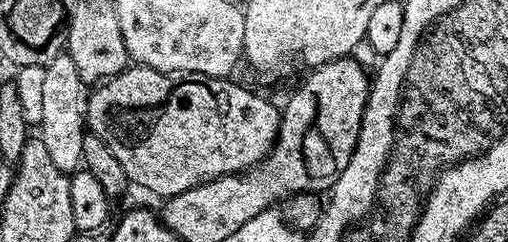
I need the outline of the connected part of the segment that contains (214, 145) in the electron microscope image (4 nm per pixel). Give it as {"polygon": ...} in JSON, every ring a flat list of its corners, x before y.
{"polygon":[[139,63,133,64,127,69,122,69,118,73,111,74,107,79,101,80,99,84,91,90,86,106,86,125,95,136,104,138,104,142,118,155,118,163,126,171,129,182,133,186,141,185,144,189,149,189,152,193,157,193,161,199,169,199,180,192,190,191,205,181,218,180,228,174,241,173,246,169,254,168,256,164,267,157,268,153,275,147,276,137,279,135,281,110,272,106,264,97,259,97,256,93,251,93,248,89,243,89,240,85,235,85,228,77,207,77,201,73,173,73,165,75,156,69,149,69,147,65]]}

